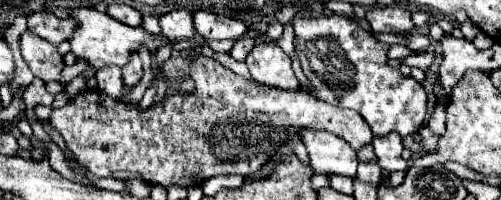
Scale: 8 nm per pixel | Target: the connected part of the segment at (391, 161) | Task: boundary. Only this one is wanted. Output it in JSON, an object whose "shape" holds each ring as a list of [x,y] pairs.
{"shape":[[[388,132],[386,136],[374,136],[372,144],[382,168],[390,172],[406,170],[406,160],[402,158],[402,150],[404,150],[402,136],[398,136],[398,132]]]}

